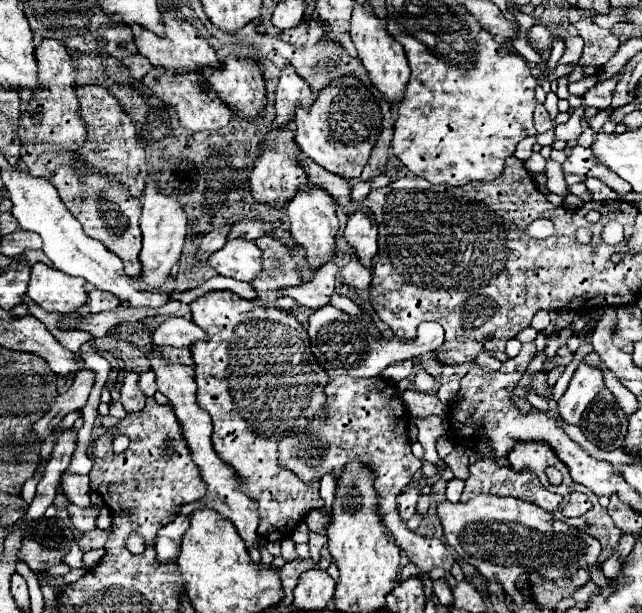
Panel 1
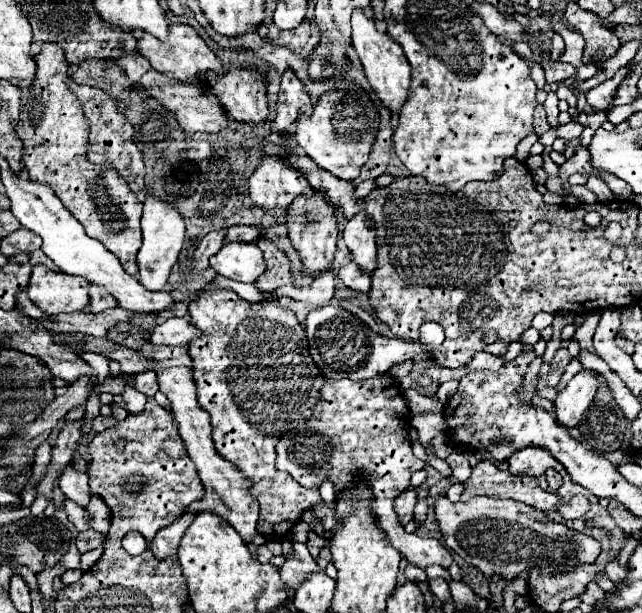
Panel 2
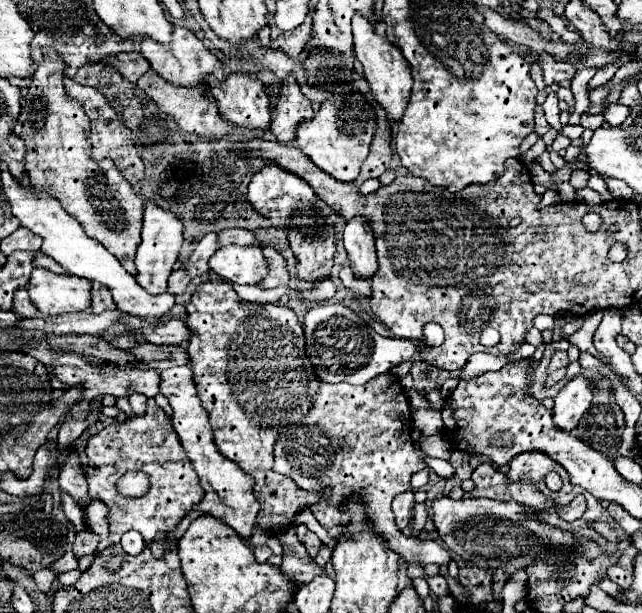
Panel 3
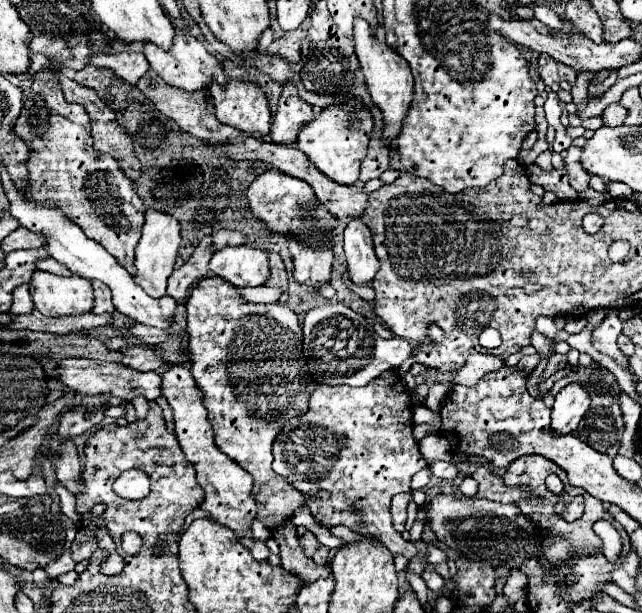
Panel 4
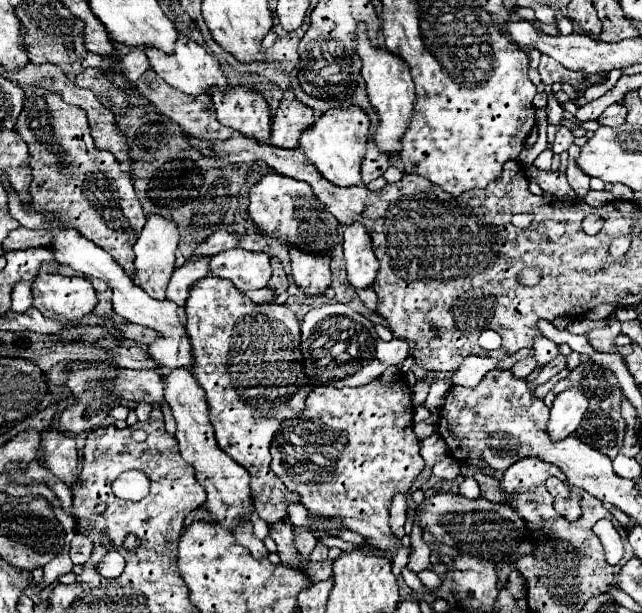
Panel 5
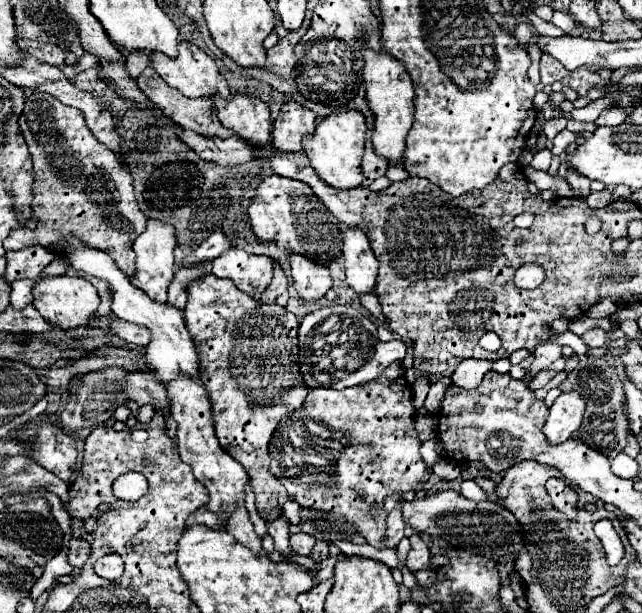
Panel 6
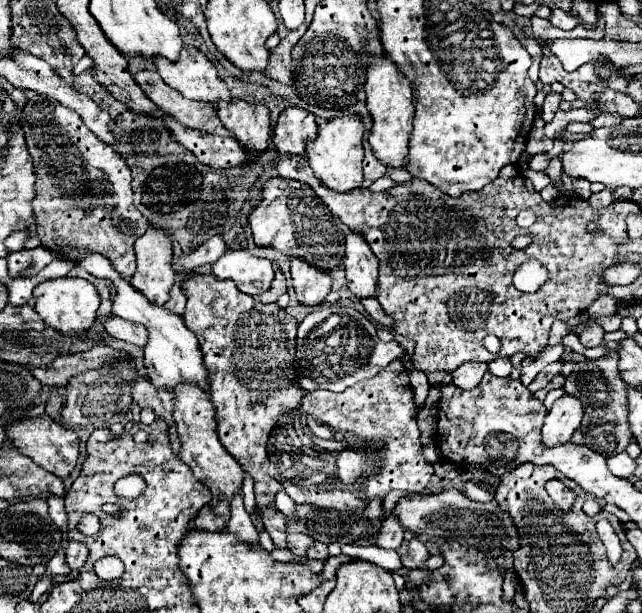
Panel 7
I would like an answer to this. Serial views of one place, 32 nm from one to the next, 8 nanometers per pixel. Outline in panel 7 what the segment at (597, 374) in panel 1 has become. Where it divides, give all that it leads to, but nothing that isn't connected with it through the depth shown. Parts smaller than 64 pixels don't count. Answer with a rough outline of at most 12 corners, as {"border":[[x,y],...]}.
{"border":[[574,396],[554,402],[542,426],[542,444],[570,440],[584,406]]}

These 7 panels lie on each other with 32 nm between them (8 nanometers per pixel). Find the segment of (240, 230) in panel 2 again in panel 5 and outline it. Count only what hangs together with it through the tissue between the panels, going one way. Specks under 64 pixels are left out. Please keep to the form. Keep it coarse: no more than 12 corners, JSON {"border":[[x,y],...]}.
{"border":[[218,230],[194,256],[212,256],[238,246],[238,236]]}

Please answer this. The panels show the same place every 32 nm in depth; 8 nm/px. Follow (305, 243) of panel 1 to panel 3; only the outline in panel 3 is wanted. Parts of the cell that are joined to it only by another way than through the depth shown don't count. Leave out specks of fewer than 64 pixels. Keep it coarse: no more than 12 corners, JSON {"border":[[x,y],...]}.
{"border":[[334,226],[318,228],[324,240],[288,230],[298,260],[296,276],[320,282],[332,272]]}

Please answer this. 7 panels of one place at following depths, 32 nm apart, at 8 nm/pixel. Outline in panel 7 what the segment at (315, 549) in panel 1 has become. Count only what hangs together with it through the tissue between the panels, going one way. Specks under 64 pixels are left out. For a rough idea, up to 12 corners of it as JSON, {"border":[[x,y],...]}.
{"border":[[288,534],[286,548],[296,556],[306,556],[312,538]]}

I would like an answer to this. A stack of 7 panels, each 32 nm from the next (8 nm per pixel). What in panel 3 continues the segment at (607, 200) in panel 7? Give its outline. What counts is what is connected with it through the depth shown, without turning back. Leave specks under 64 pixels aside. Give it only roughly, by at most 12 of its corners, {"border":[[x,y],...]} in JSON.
{"border":[[589,187],[575,190],[576,200],[586,204],[602,204],[600,194]]}

